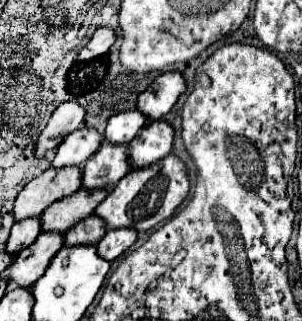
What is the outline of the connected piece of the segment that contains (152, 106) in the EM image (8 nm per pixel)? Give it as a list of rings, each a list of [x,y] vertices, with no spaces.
[[[165,72],[155,78],[155,82],[139,94],[137,110],[147,116],[147,120],[161,120],[177,102],[179,94],[185,90],[185,80],[179,72]]]

